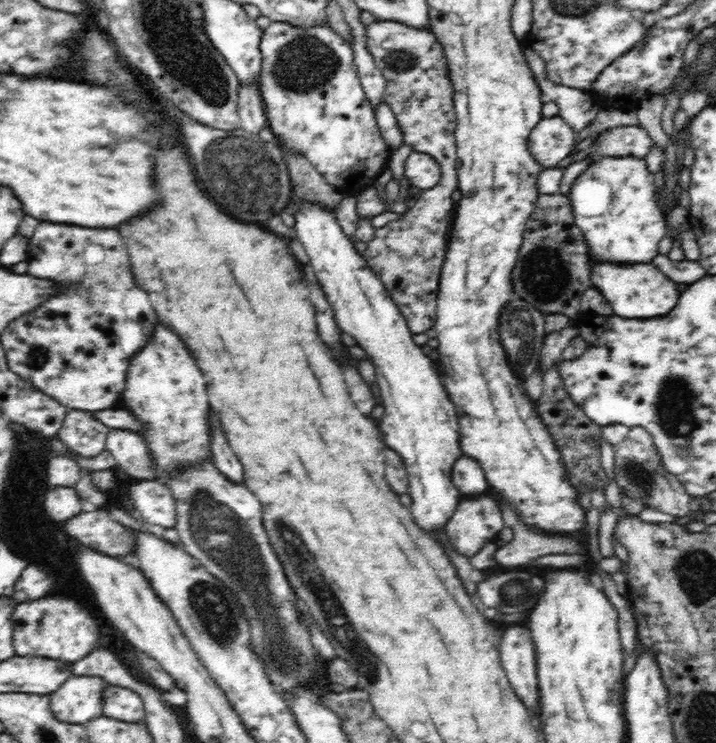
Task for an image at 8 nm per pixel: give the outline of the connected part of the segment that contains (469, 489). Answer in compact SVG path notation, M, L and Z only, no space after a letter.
M464 454L456 459L451 479L457 490L465 495L480 496L490 491L489 482L479 462Z

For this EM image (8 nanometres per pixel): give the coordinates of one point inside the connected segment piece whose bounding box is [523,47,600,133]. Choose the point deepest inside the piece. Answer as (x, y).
(576, 107)

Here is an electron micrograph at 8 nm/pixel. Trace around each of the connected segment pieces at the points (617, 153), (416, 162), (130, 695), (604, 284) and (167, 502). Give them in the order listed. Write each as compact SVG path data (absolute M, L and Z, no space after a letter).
M621 126L607 129L596 136L596 142L587 143L574 151L574 160L582 160L590 155L620 158L635 156L645 160L655 142L645 128L639 126Z
M418 151L411 153L405 161L404 174L418 190L434 188L441 178L438 162L430 155Z
M106 686L102 698L103 716L124 722L144 721L145 712L141 696L126 687Z
M591 262L591 280L610 303L613 314L622 318L658 318L666 316L681 294L677 284L668 279L652 262L650 264L610 264Z
M134 480L129 493L134 510L138 510L148 524L158 524L166 529L175 526L176 500L164 482Z

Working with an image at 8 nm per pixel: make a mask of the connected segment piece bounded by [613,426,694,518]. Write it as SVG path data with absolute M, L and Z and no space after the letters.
M630 428L628 436L613 447L614 480L622 495L632 500L642 500L645 508L655 508L666 514L674 514L677 518L691 515L690 497L678 479L663 467L661 456L656 450L651 434L643 428Z

